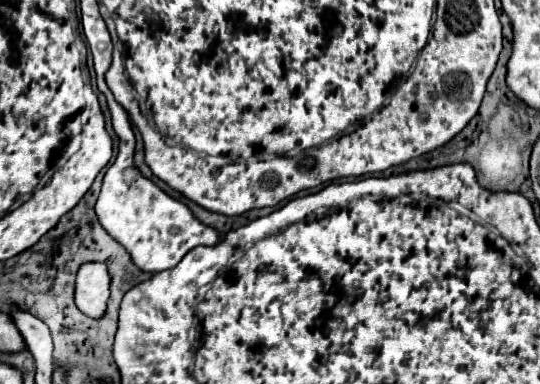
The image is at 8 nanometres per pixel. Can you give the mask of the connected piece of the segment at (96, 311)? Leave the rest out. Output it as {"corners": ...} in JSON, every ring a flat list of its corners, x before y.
{"corners":[[89,262,83,264,77,272,77,288,75,288,75,304,77,308,91,316,105,316,107,300,109,300,109,272,105,264]]}

